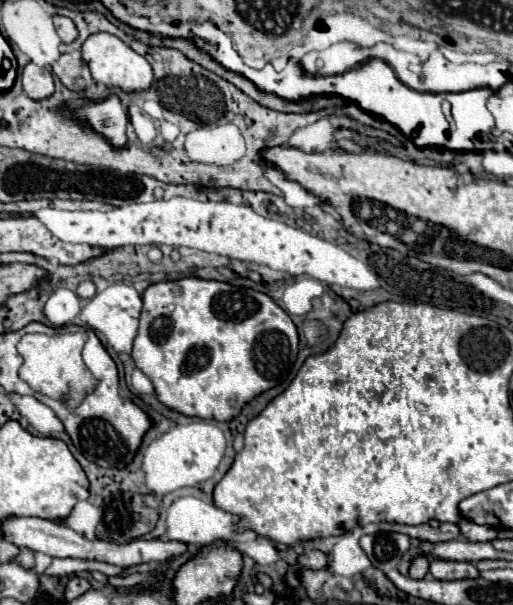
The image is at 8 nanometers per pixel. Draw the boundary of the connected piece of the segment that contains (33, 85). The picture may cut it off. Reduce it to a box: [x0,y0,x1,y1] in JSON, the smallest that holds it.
[23,62,55,100]

